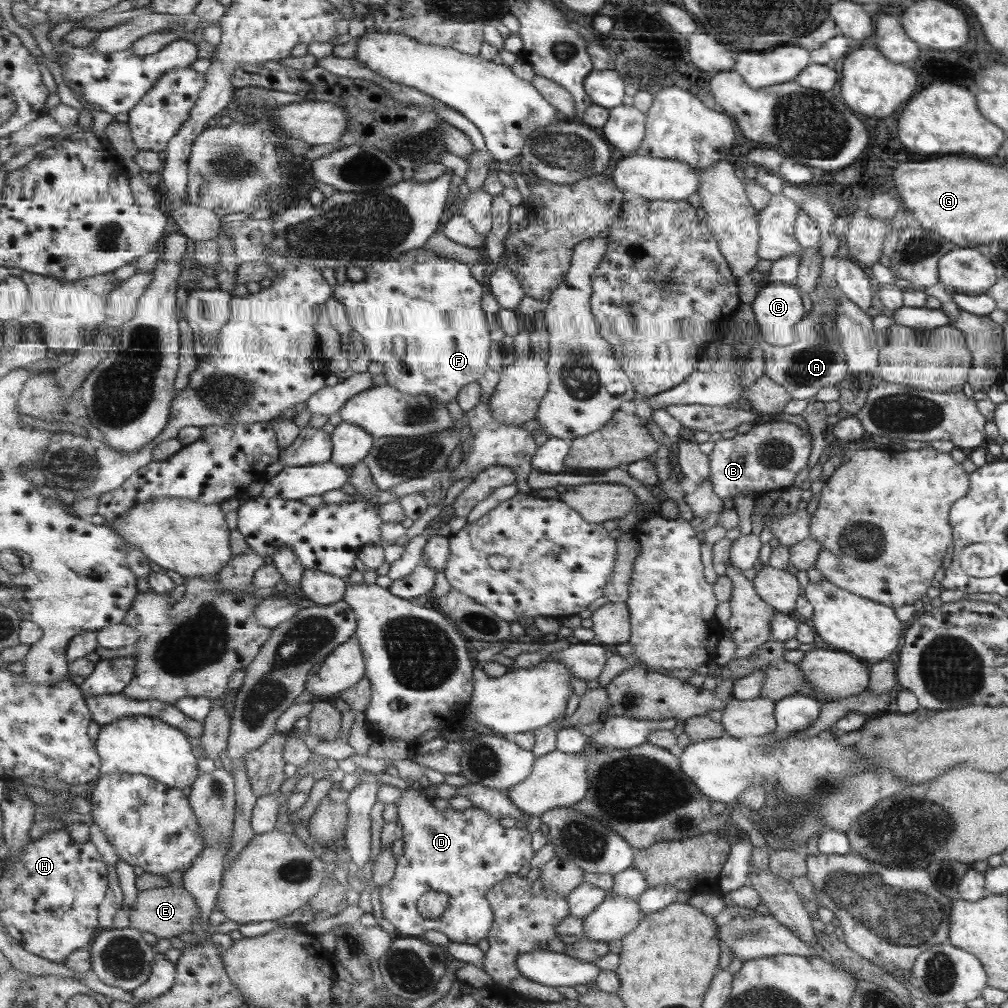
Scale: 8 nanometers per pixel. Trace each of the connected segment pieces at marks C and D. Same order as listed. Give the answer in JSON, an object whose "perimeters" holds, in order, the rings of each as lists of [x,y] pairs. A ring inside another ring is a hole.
{"perimeters":[[[[769,283],[753,302],[762,339],[771,346],[788,346],[797,340],[797,328],[805,316],[800,294],[793,285]]],[[[413,785],[405,790],[402,797],[396,802],[396,809],[398,812],[398,821],[401,823],[403,828],[403,855],[398,859],[398,867],[395,873],[393,881],[383,887],[381,887],[381,904],[383,907],[384,918],[387,919],[391,924],[396,926],[396,929],[403,934],[405,937],[422,937],[422,934],[429,932],[429,930],[438,930],[445,934],[450,941],[461,942],[461,944],[474,944],[477,945],[481,940],[485,940],[492,929],[492,924],[495,920],[494,909],[491,908],[490,901],[487,898],[491,888],[494,888],[499,882],[513,877],[521,868],[525,868],[533,860],[535,856],[535,850],[533,850],[533,836],[529,830],[523,828],[503,828],[499,824],[499,820],[491,817],[491,814],[483,811],[482,809],[475,809],[471,807],[466,810],[453,810],[450,807],[438,810],[433,806],[432,800],[429,797],[423,797],[419,794],[419,788],[417,785]],[[426,892],[443,892],[449,895],[449,902],[446,911],[437,920],[423,918],[421,912],[418,909],[419,899],[422,899],[423,894]]]]}

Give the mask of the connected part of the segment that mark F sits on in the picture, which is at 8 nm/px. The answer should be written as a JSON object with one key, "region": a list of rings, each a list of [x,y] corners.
{"region":[[[421,247],[420,249],[408,250],[399,257],[399,260],[375,264],[369,263],[369,265],[364,268],[364,272],[366,275],[360,282],[353,282],[353,280],[347,279],[343,284],[336,284],[334,286],[334,298],[344,305],[348,322],[353,331],[356,331],[363,337],[366,353],[371,357],[371,360],[382,364],[384,367],[384,373],[389,385],[399,389],[403,394],[435,397],[435,400],[443,402],[443,405],[446,405],[449,404],[449,402],[453,402],[453,400],[457,400],[459,394],[468,384],[477,383],[486,375],[486,372],[489,370],[487,360],[489,360],[491,344],[493,344],[493,342],[491,342],[492,336],[489,328],[492,321],[489,320],[485,310],[483,310],[483,298],[486,292],[485,286],[481,286],[482,283],[477,282],[477,280],[473,278],[469,265],[443,258],[427,247]]]}

